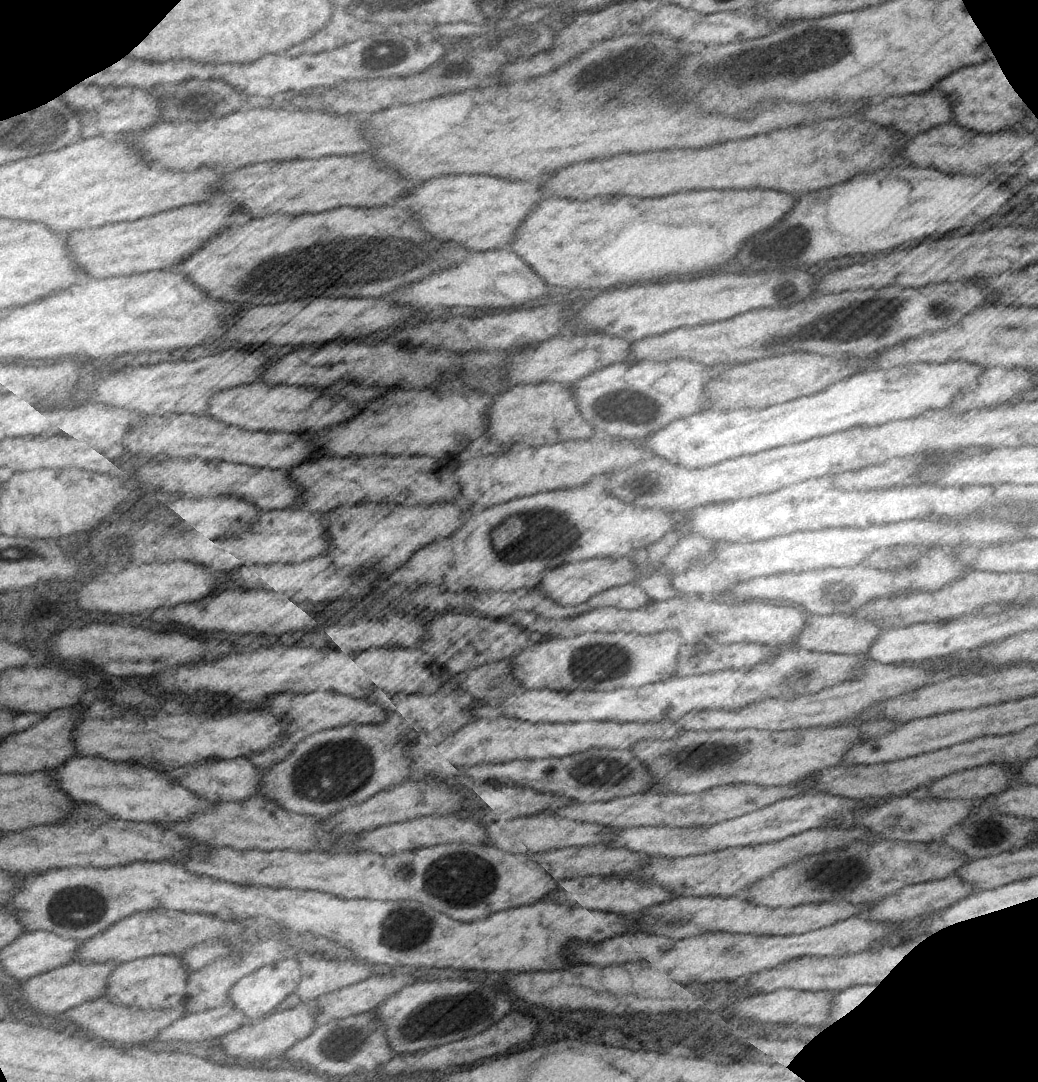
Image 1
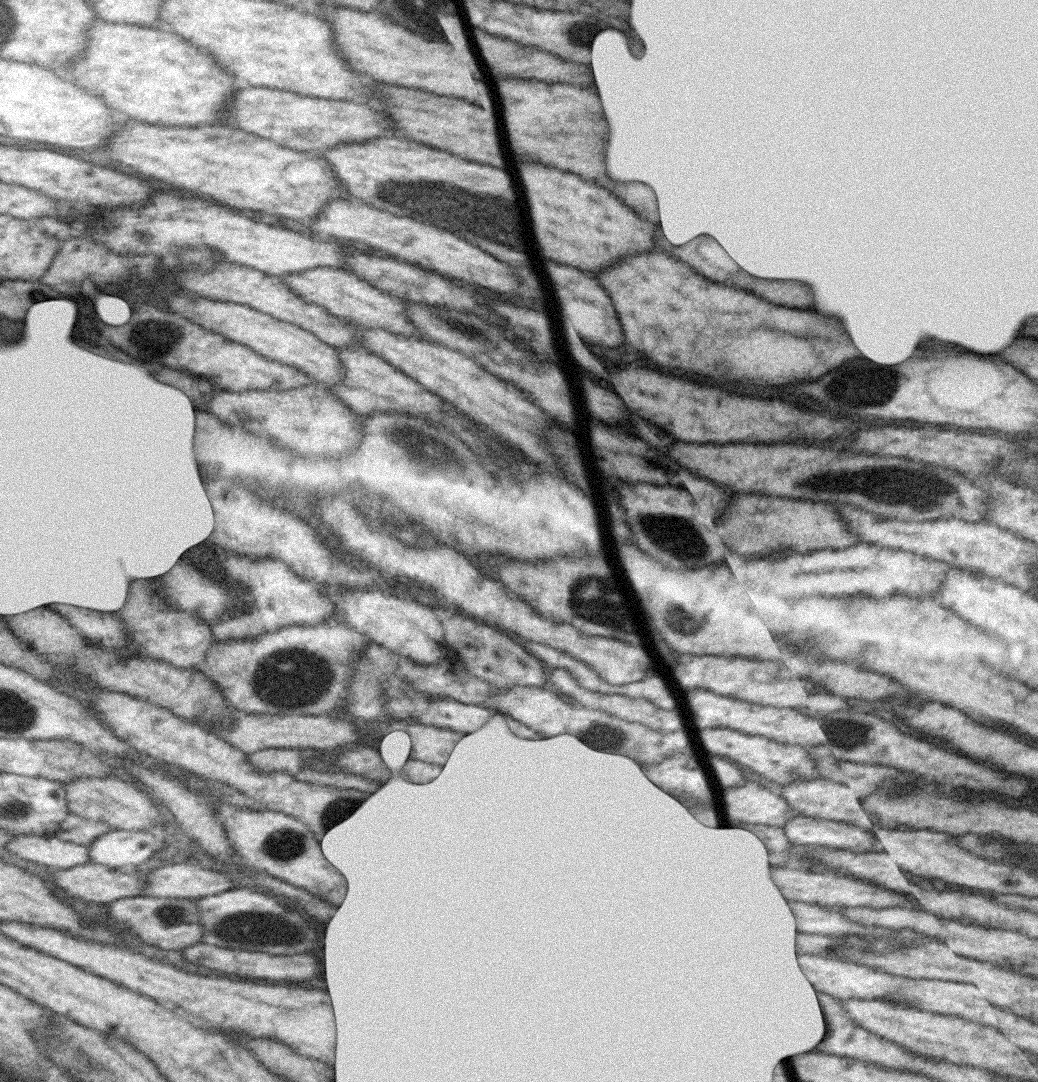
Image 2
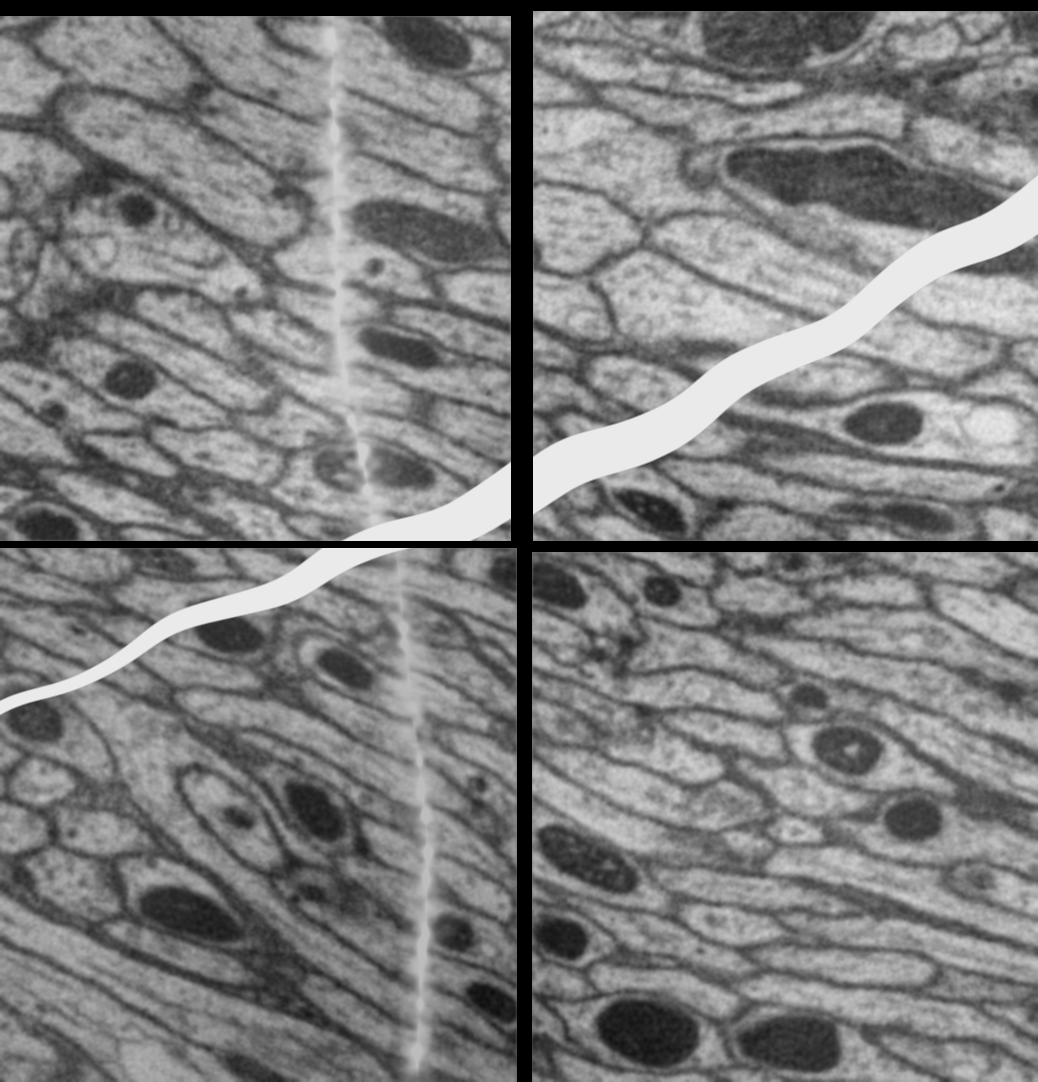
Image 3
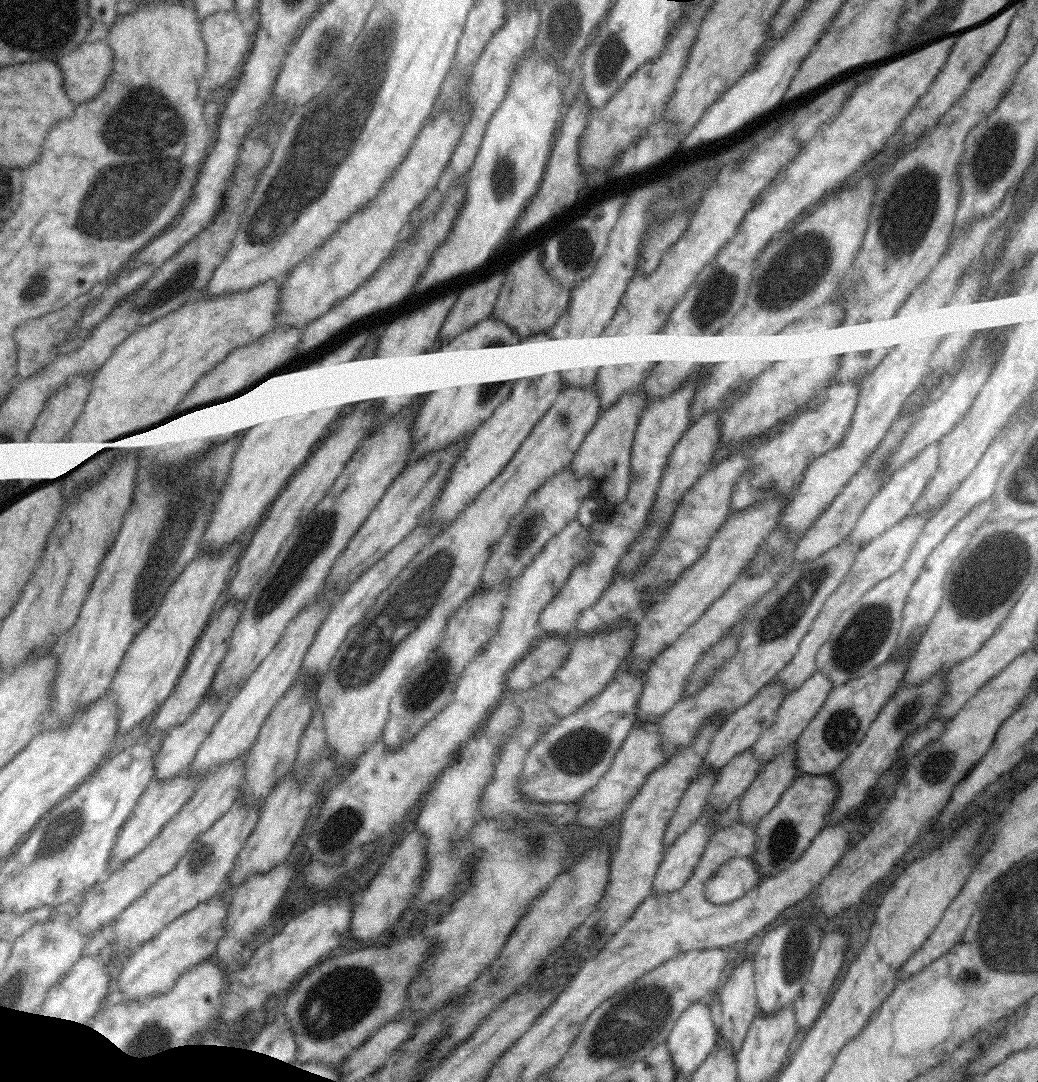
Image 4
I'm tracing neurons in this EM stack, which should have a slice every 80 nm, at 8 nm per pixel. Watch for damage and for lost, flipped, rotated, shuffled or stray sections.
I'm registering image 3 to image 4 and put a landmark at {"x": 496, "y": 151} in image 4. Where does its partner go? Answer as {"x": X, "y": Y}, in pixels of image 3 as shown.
{"x": 906, "y": 406}

